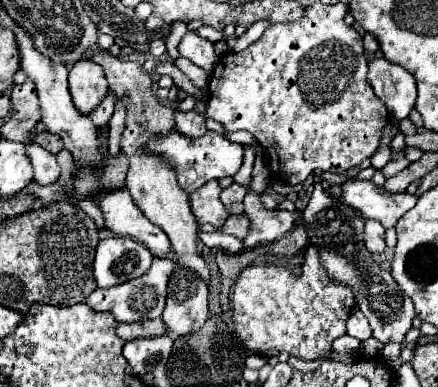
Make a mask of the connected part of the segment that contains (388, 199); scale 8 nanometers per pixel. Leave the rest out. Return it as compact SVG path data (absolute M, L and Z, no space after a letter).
M347 178L339 184L345 202L363 212L365 218L377 220L383 228L393 228L397 220L417 204L413 194L391 194L383 186L375 186L371 180Z

